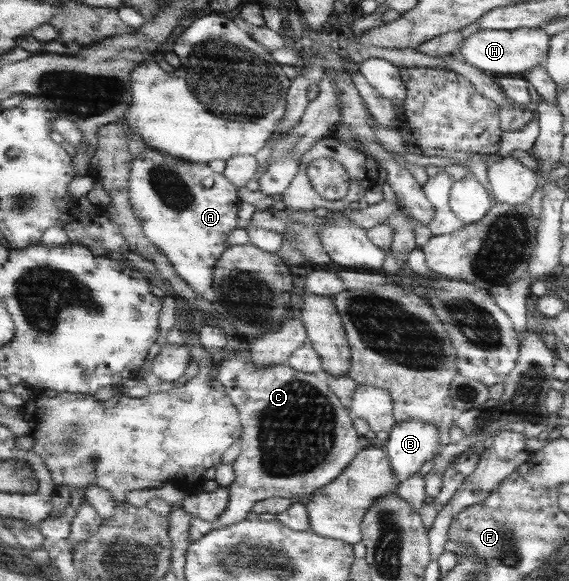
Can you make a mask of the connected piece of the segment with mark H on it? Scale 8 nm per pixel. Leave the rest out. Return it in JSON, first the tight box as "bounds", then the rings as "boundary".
{"bounds":[456,28,549,75],"boundary":[[[520,28],[510,31],[478,29],[474,34],[462,40],[462,46],[456,56],[472,67],[482,69],[487,75],[511,75],[511,73],[526,73],[536,66],[543,65],[548,53],[549,37],[540,28]]]}

